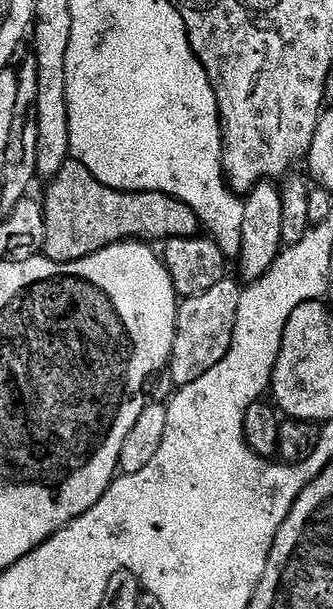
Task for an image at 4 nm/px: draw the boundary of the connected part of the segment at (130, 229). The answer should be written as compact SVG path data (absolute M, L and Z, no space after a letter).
M70 158L55 174L43 195L47 238L43 255L60 264L75 262L112 244L127 240L164 242L198 235L201 219L183 202L162 192L120 192L100 184L77 160Z

